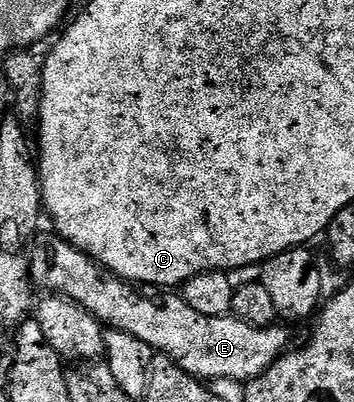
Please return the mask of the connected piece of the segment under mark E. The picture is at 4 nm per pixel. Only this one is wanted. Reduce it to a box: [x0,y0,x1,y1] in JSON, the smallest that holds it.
[31,239,290,382]

